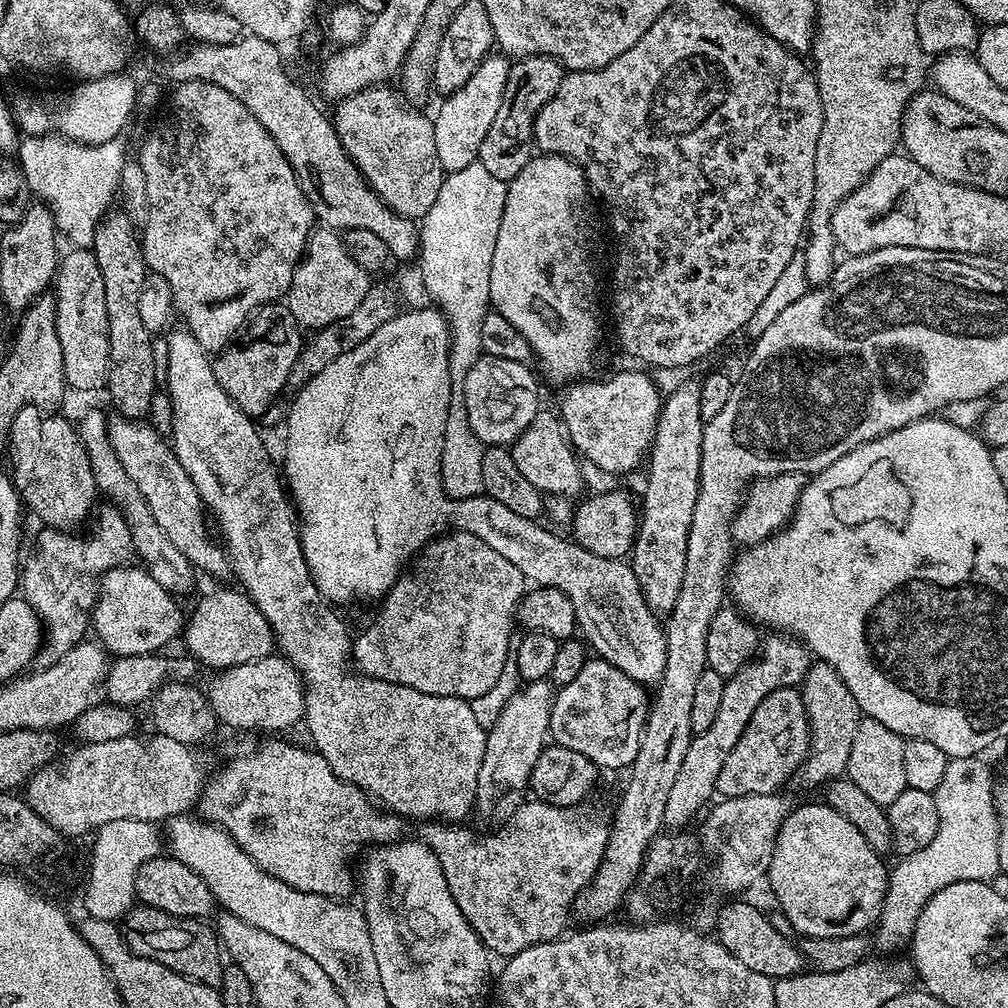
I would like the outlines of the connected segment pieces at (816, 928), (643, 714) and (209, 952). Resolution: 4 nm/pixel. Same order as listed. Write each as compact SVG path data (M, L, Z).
M826 802L804 804L789 811L782 822L766 880L772 883L772 892L780 903L777 904L779 911L790 922L793 933L814 938L858 936L867 933L879 921L880 907L884 905L884 896L888 893L889 869L884 868L880 860L883 860L881 853L875 852L870 842L858 834L858 826L842 818L838 810Z
M588 658L574 682L561 687L552 701L550 736L566 750L586 754L601 770L627 769L638 754L640 736L648 720L650 696L645 685L630 678L610 662Z
M145 904L133 907L122 920L124 939L137 956L145 956L199 984L219 985L226 976L226 960L215 927L204 920L182 918Z

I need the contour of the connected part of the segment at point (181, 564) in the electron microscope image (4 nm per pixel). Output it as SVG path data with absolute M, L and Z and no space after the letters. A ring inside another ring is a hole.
M92 410L78 424L80 437L83 438L83 444L91 458L91 470L97 489L100 489L103 495L105 492L112 499L109 501L112 501L119 508L131 532L133 551L138 558L139 556L144 558L142 560L143 565L148 569L151 577L167 592L175 596L182 596L182 594L191 590L196 569L178 549L178 546L170 541L169 535L158 526L157 519L154 518L150 506L146 504L141 490L129 478L125 467L122 466L122 462L118 458L118 454L114 452L113 444L109 440L108 421L107 415L104 416L102 411Z

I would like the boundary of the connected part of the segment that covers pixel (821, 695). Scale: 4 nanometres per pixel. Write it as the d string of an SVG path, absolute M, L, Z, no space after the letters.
M816 660L804 675L802 685L804 705L811 725L812 745L808 748L808 757L802 762L790 781L791 787L816 788L843 777L850 762L850 749L854 747L854 734L858 734L858 726L862 713L858 702L854 702L854 694L850 694L850 686L842 682L838 670L825 660Z

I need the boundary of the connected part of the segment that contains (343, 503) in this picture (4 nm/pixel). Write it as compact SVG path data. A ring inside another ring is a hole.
M431 306L432 308L412 308L409 312L404 310L397 311L396 316L390 318L385 325L379 326L374 334L370 335L361 345L354 346L353 349L346 350L340 356L334 358L332 362L324 370L317 374L316 377L311 377L310 382L306 382L303 388L295 393L296 401L292 404L292 409L286 412L286 424L288 420L288 441L284 444L284 464L282 460L282 472L286 477L286 488L294 499L294 508L299 516L298 527L300 529L300 545L304 551L304 557L308 563L310 574L314 578L314 582L318 586L318 590L324 596L324 599L331 602L333 605L341 606L347 600L376 600L387 596L396 581L400 579L402 573L409 567L410 561L429 543L430 538L437 535L436 528L440 528L444 524L444 503L446 497L444 495L444 487L442 486L442 470L440 469L440 459L442 458L442 434L446 434L446 414L450 410L450 398L454 391L452 387L452 379L450 378L450 338L451 332L448 330L448 320L444 317L444 313L439 307Z

